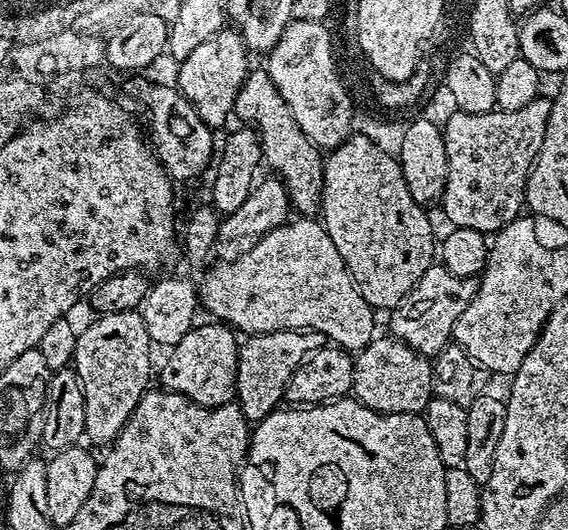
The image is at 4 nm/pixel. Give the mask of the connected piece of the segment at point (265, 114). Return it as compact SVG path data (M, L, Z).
M250 69L245 75L243 84L235 96L232 117L238 118L238 123L252 128L258 132L269 130L281 122L281 134L260 135L261 160L267 167L270 166L272 173L280 179L287 202L298 215L313 216L318 213L321 205L321 189L325 179L325 163L322 151L313 145L311 139L303 136L303 132L295 120L289 117L287 104L278 94L278 89L271 80L268 69Z

